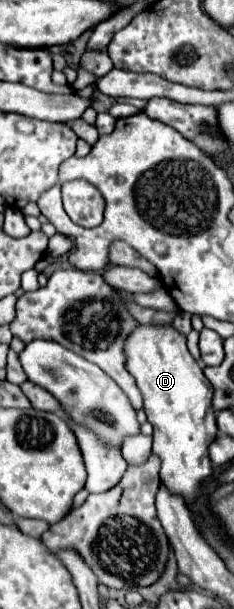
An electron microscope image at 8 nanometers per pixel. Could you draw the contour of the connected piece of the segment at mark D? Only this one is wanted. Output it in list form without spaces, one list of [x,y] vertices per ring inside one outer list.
[[[139,324],[137,328],[133,328],[129,340],[125,342],[125,362],[143,396],[147,420],[153,424],[153,454],[161,458],[161,482],[169,486],[171,492],[181,494],[187,504],[193,504],[197,498],[197,488],[205,478],[213,474],[213,464],[207,454],[207,446],[211,444],[213,436],[217,436],[215,410],[211,408],[213,388],[205,378],[201,366],[189,354],[185,336],[171,328],[171,324]]]

